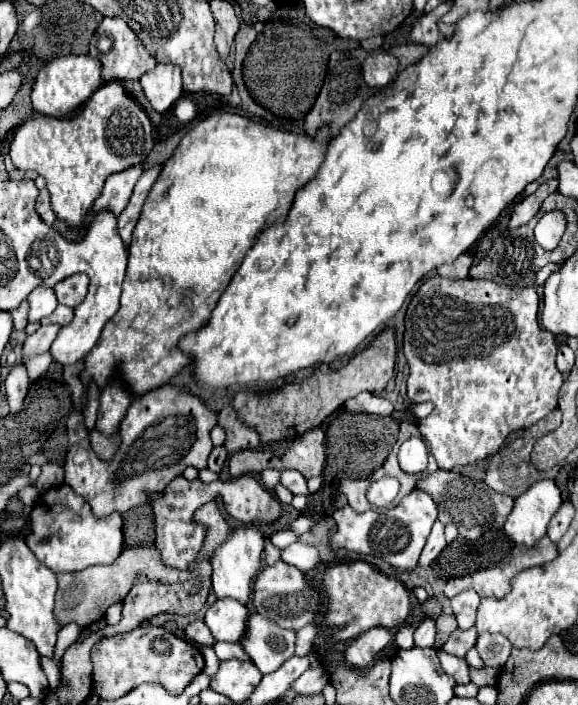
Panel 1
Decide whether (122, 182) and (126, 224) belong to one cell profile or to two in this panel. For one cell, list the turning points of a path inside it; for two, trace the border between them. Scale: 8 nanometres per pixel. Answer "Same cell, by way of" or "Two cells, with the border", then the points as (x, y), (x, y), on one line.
Two cells, with the border (118, 216), (127, 206), (134, 186), (144, 171)

